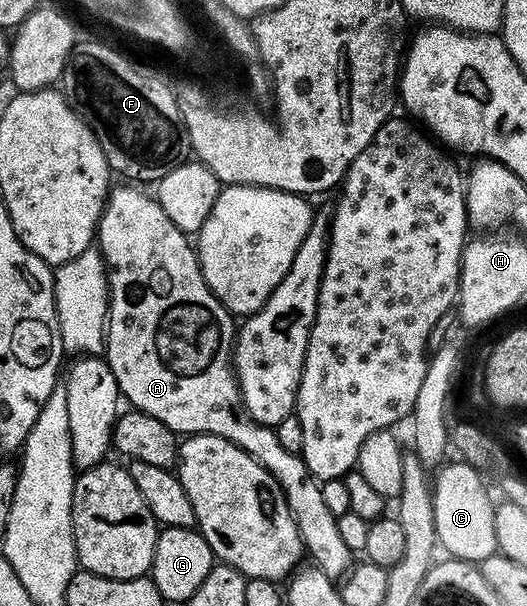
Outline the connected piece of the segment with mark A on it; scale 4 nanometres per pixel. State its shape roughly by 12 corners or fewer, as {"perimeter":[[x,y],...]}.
{"perimeter":[[131,183],[97,248],[122,400],[217,435],[283,488],[306,556],[353,555],[302,456],[245,407],[237,321],[196,246]]}

